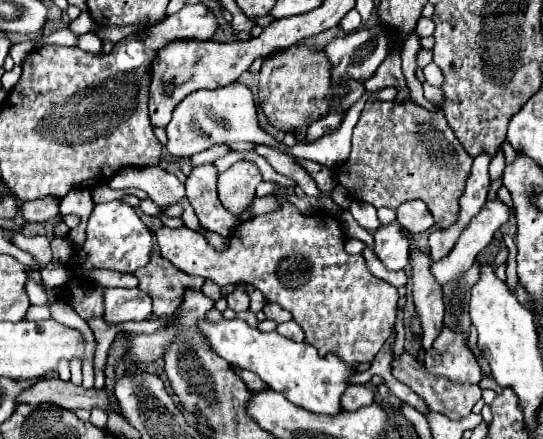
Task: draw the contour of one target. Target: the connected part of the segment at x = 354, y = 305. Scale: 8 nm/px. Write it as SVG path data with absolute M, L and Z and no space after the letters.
M279 187L272 196L279 201L280 208L268 212L264 216L254 216L242 222L230 236L230 244L226 252L216 252L212 246L206 244L206 238L200 232L194 232L186 226L182 228L166 228L162 226L156 230L156 240L162 250L162 256L176 264L186 274L202 276L214 280L218 286L236 284L238 280L256 286L264 298L272 304L282 306L292 314L292 318L302 326L306 332L306 342L318 348L320 354L334 352L344 362L356 366L360 362L372 362L376 352L382 348L396 318L396 304L398 304L398 290L376 278L368 266L364 256L350 256L344 250L344 228L336 216L330 214L302 214L287 195L294 192L294 187Z

